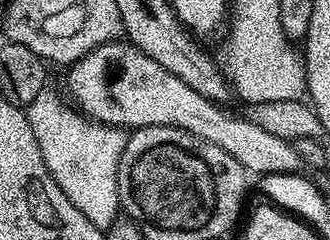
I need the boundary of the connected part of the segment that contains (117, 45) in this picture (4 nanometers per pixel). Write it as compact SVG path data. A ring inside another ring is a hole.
M110 40L86 56L71 63L68 70L68 94L88 118L108 128L176 126L198 136L234 156L249 175L294 174L302 163L295 145L278 136L270 136L244 116L235 118L227 109L200 96L128 40Z

